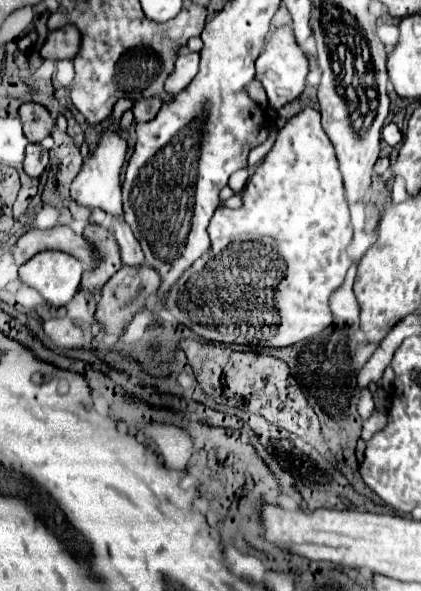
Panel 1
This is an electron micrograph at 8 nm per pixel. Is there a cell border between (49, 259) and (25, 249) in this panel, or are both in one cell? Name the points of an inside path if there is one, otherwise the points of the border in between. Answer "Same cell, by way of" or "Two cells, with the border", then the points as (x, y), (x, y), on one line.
Two cells, with the border (20, 265), (44, 250), (59, 250), (81, 260), (86, 268)

